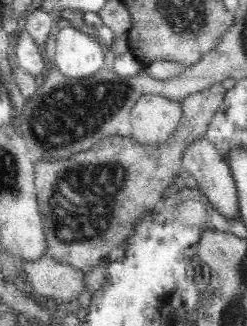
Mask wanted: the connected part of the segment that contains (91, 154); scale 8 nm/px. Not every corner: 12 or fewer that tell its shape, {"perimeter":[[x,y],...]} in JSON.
{"perimeter":[[225,93],[160,147],[116,134],[35,161],[47,254],[85,272],[160,206]]}

